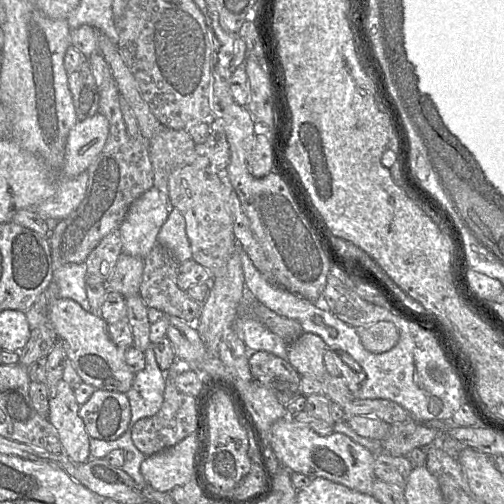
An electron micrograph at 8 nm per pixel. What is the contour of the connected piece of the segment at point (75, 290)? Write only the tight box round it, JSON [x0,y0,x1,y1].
[53,263,93,313]

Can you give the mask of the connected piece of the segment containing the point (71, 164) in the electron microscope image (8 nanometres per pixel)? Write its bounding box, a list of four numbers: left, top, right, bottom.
[63,113,109,178]

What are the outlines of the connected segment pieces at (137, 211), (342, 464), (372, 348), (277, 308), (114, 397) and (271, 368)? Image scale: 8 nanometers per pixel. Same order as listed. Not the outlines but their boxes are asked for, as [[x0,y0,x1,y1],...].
[[118,187,172,259],[270,415,376,494],[356,321,399,354],[241,253,317,323],[79,389,131,441],[248,351,302,407]]

